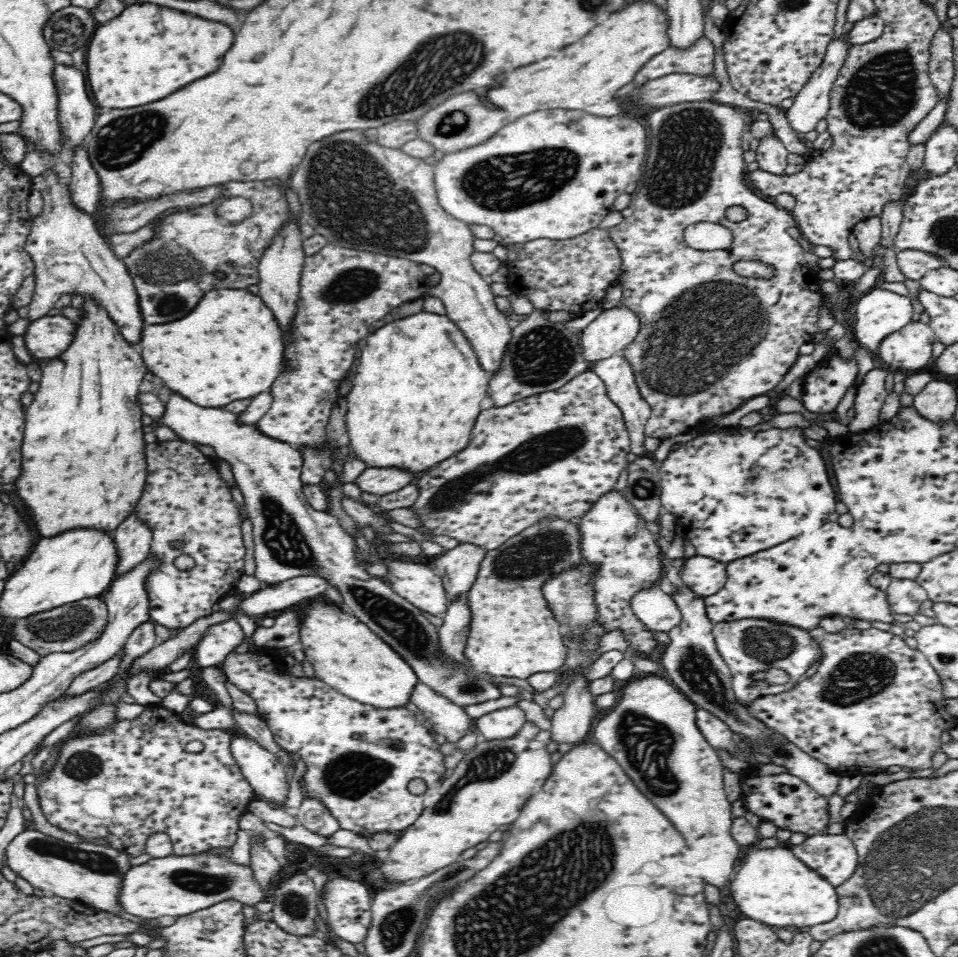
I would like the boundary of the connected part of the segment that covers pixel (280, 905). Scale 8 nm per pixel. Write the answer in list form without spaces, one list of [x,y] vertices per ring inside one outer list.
[[[301,871],[290,874],[274,890],[272,902],[274,923],[296,936],[310,936],[320,902],[313,881]]]

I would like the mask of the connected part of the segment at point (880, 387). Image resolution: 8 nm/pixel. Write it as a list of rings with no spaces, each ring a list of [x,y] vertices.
[[[872,369],[856,387],[854,407],[856,416],[850,420],[848,431],[864,433],[880,425],[879,416],[887,397],[884,382],[887,373],[881,369]]]

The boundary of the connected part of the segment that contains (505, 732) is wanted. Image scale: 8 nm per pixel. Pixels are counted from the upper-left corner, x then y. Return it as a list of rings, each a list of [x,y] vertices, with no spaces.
[[[517,706],[487,713],[478,718],[476,726],[486,740],[508,740],[518,736],[527,721],[524,711]]]

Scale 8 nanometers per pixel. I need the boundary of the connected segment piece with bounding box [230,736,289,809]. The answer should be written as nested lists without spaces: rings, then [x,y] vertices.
[[[248,736],[233,737],[230,748],[233,759],[256,798],[283,809],[289,792],[286,767]]]

